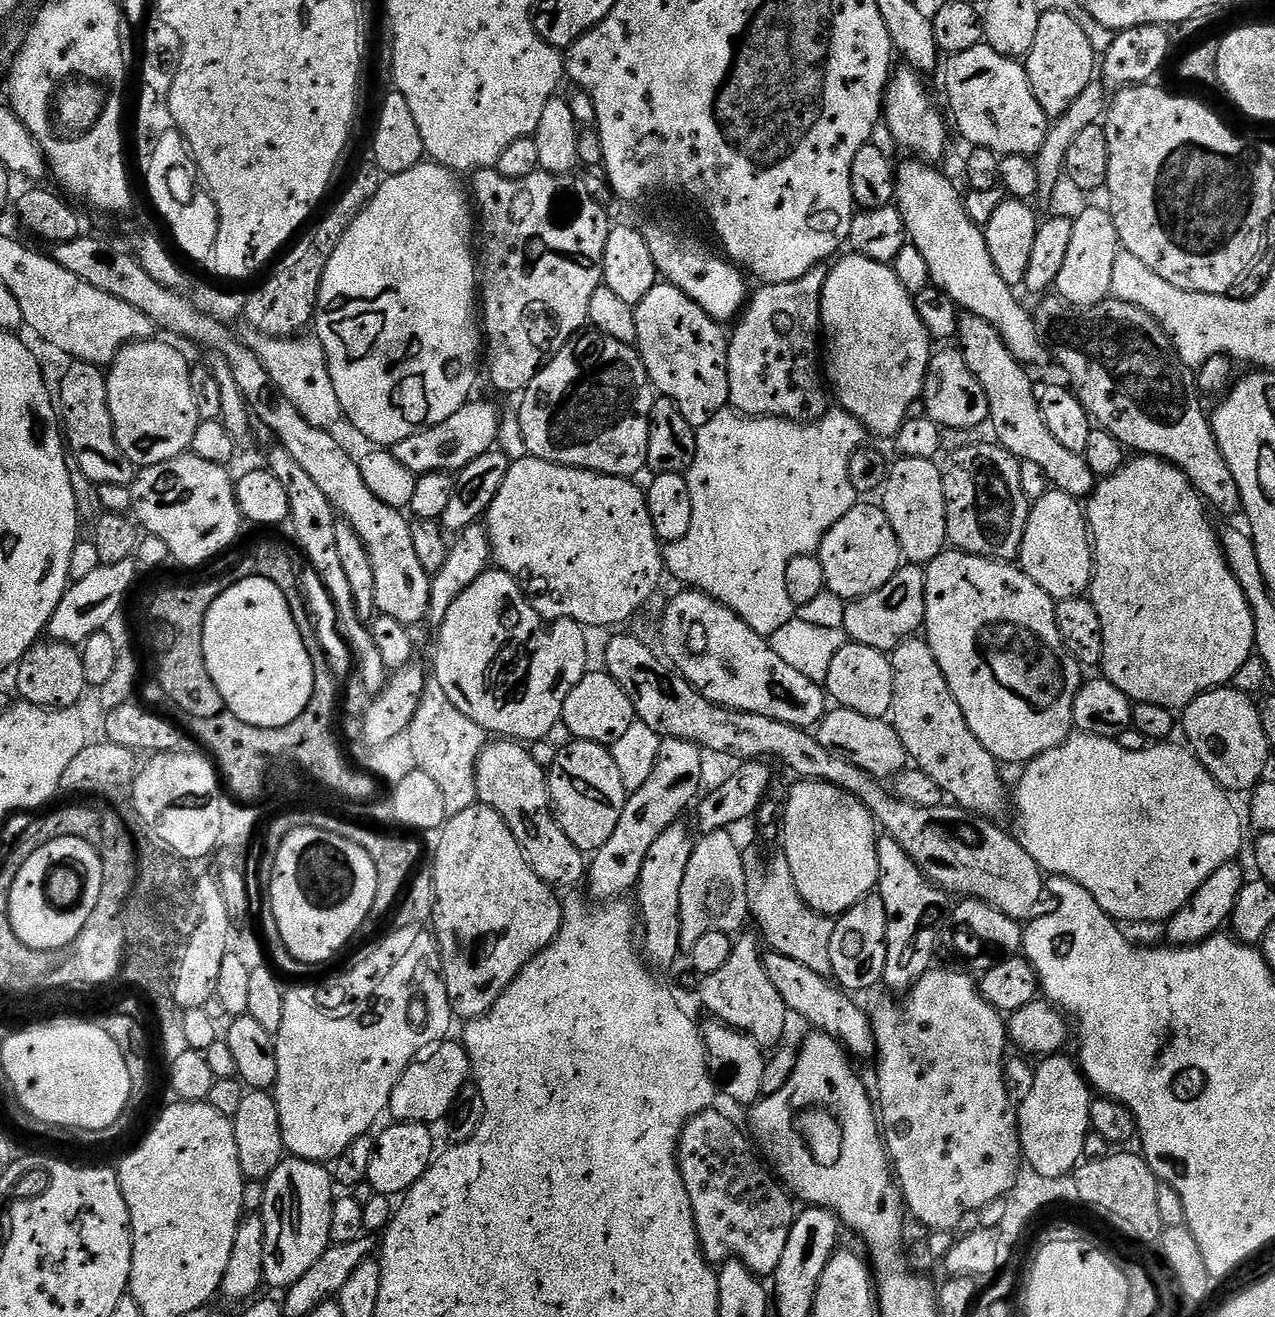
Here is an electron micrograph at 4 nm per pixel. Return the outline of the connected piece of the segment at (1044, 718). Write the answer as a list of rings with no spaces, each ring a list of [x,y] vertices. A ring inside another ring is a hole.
[[[945,550],[942,554],[938,554],[938,558],[931,560],[926,566],[924,581],[926,582],[926,614],[924,615],[923,631],[926,633],[930,650],[946,678],[958,706],[962,706],[962,714],[966,718],[970,730],[974,730],[974,738],[978,738],[978,742],[982,742],[982,746],[986,746],[988,753],[1004,766],[1007,764],[1024,766],[1028,761],[1059,748],[1074,732],[1072,723],[1074,698],[1082,683],[1082,677],[1080,677],[1082,665],[1068,652],[1068,648],[1060,636],[1056,621],[1057,601],[1053,600],[1050,594],[1046,594],[1046,590],[1042,590],[1042,586],[1038,586],[1038,582],[1034,582],[1034,578],[1027,576],[1024,569],[1015,563],[991,560],[985,556],[975,556],[959,550]]]

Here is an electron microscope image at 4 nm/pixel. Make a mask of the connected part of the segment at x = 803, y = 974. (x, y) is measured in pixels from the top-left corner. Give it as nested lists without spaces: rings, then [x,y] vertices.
[[[765,951],[763,953],[766,974],[770,982],[774,982],[774,990],[782,994],[789,1013],[801,1016],[809,1020],[813,1029],[827,1032],[836,1037],[844,1045],[845,1052],[849,1057],[876,1055],[876,1034],[872,1029],[872,1022],[869,1013],[864,1013],[855,1004],[853,997],[837,986],[831,979],[824,979],[814,971],[807,969],[802,962],[796,962],[785,954],[776,951]]]

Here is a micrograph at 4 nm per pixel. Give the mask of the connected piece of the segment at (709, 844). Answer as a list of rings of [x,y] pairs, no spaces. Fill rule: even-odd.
[[[731,831],[706,832],[695,841],[690,854],[690,866],[686,866],[686,878],[682,878],[682,906],[680,907],[680,946],[687,950],[688,960],[697,972],[697,977],[703,978],[715,974],[726,963],[732,953],[731,935],[724,932],[740,934],[745,931],[750,915],[747,906],[746,870],[743,869],[743,851],[741,845],[736,845]]]

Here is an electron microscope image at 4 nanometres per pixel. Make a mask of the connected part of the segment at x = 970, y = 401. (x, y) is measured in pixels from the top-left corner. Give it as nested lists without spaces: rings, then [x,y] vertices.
[[[944,346],[933,355],[928,363],[928,376],[924,380],[923,415],[939,424],[941,429],[976,428],[989,419],[986,390],[978,382],[978,378],[970,370],[964,353],[956,346]]]

